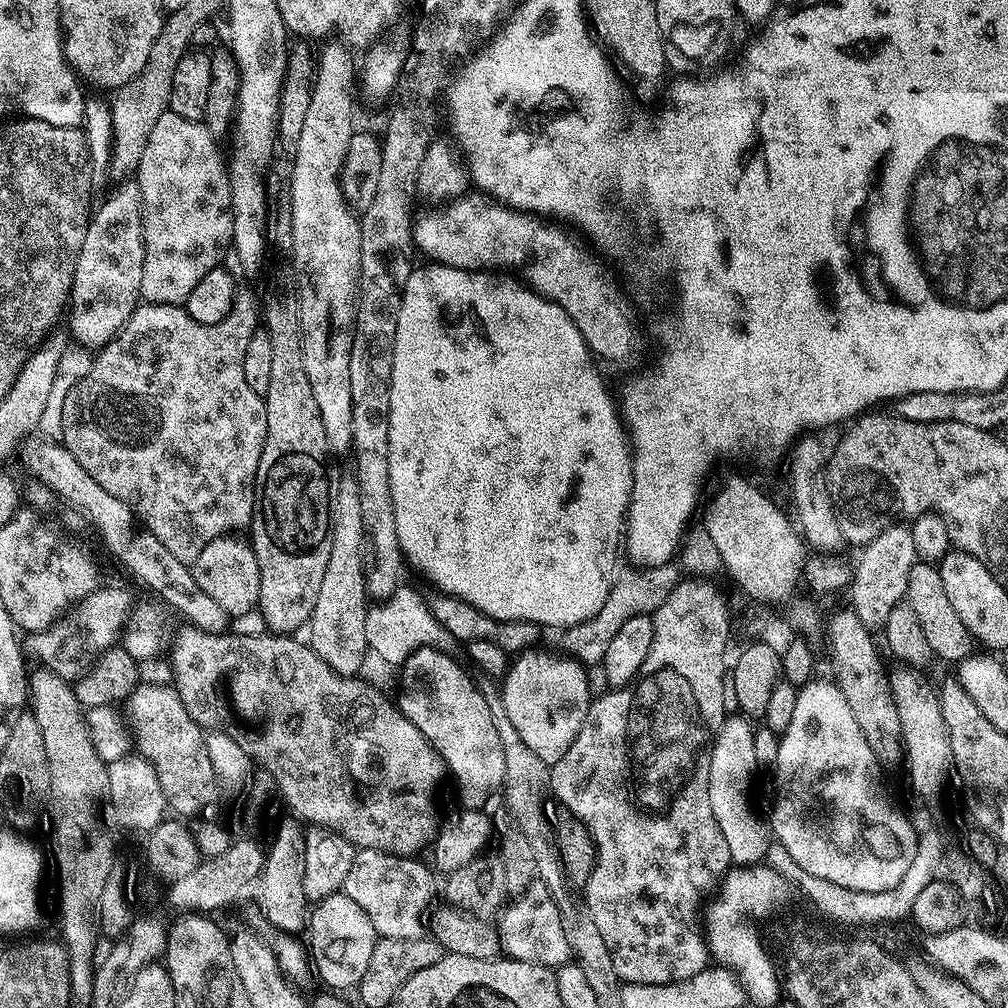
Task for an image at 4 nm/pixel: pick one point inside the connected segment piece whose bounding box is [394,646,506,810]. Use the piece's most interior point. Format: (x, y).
(437, 697)

